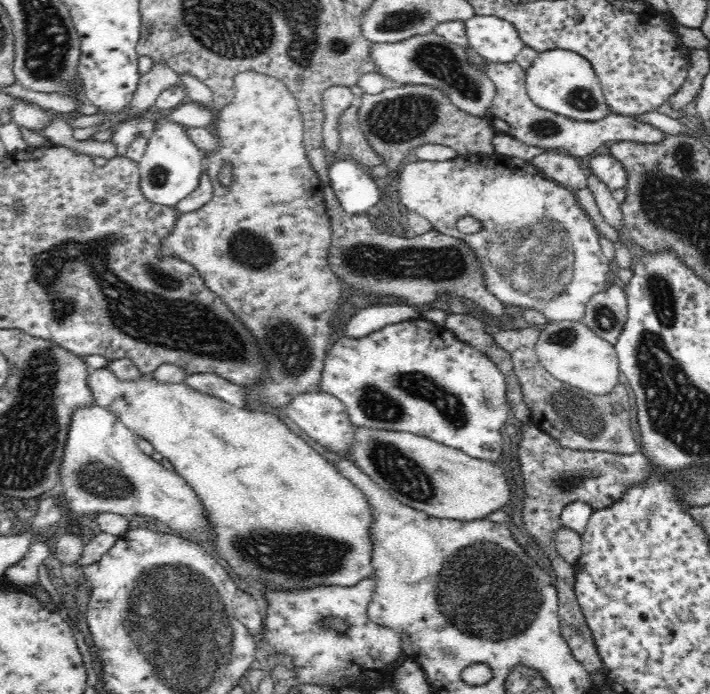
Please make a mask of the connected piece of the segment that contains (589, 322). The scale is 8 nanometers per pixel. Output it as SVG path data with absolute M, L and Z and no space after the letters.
M617 284L596 293L587 302L585 318L581 322L614 346L627 320L627 312L625 289Z

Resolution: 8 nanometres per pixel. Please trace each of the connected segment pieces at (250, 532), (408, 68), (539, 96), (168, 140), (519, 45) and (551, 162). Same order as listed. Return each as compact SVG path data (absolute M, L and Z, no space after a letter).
M92 368L87 378L88 386L92 391L93 402L108 411L112 411L127 426L132 433L150 442L156 452L160 452L163 458L170 460L173 470L180 475L196 493L204 507L205 516L210 520L209 528L214 528L214 540L212 550L228 562L234 574L240 578L250 580L252 584L264 584L274 590L304 590L304 588L316 588L316 586L355 586L366 578L373 577L372 540L369 527L371 526L372 511L366 501L364 493L348 481L344 475L340 475L332 463L328 462L316 450L312 449L301 437L298 437L288 426L284 425L278 417L266 415L258 410L239 409L225 400L212 396L207 392L200 392L191 388L184 382L160 382L153 378L153 373L138 374L136 380L120 380L113 370L104 368Z
M434 33L417 35L401 42L371 44L371 57L377 72L391 85L429 84L443 90L450 103L473 116L485 116L496 89L485 72L471 66L464 48Z
M548 50L537 53L531 58L526 73L528 97L540 109L586 122L596 122L612 114L590 62L572 50Z
M160 119L148 138L144 156L138 162L140 193L152 203L174 207L200 185L206 170L202 156L203 151L188 139L181 124Z
M474 15L463 23L469 46L488 63L513 62L525 49L516 27L504 19Z
M547 150L544 154L533 158L530 163L556 183L574 192L588 186L586 174L580 170L576 156L557 154Z

